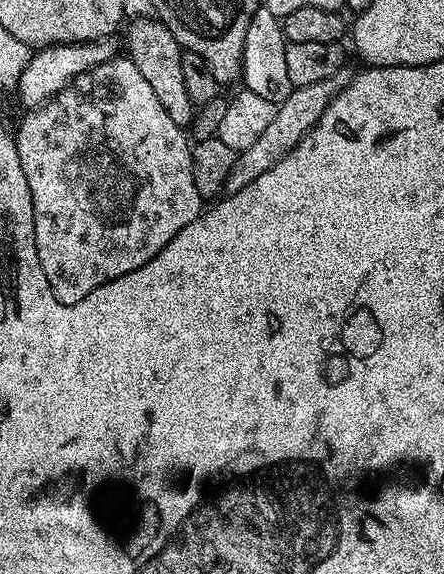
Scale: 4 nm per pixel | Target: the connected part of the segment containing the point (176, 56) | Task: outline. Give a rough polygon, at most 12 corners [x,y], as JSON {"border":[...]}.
{"border":[[134,19],[126,49],[172,123],[194,120],[183,47],[157,19]]}

